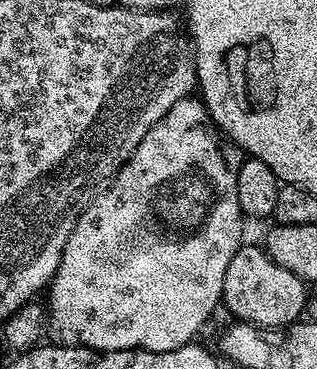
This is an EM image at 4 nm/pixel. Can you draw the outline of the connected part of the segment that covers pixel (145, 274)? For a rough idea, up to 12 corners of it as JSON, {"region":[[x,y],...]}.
{"region":[[176,101],[79,218],[63,347],[171,351],[243,246],[237,170]]}

